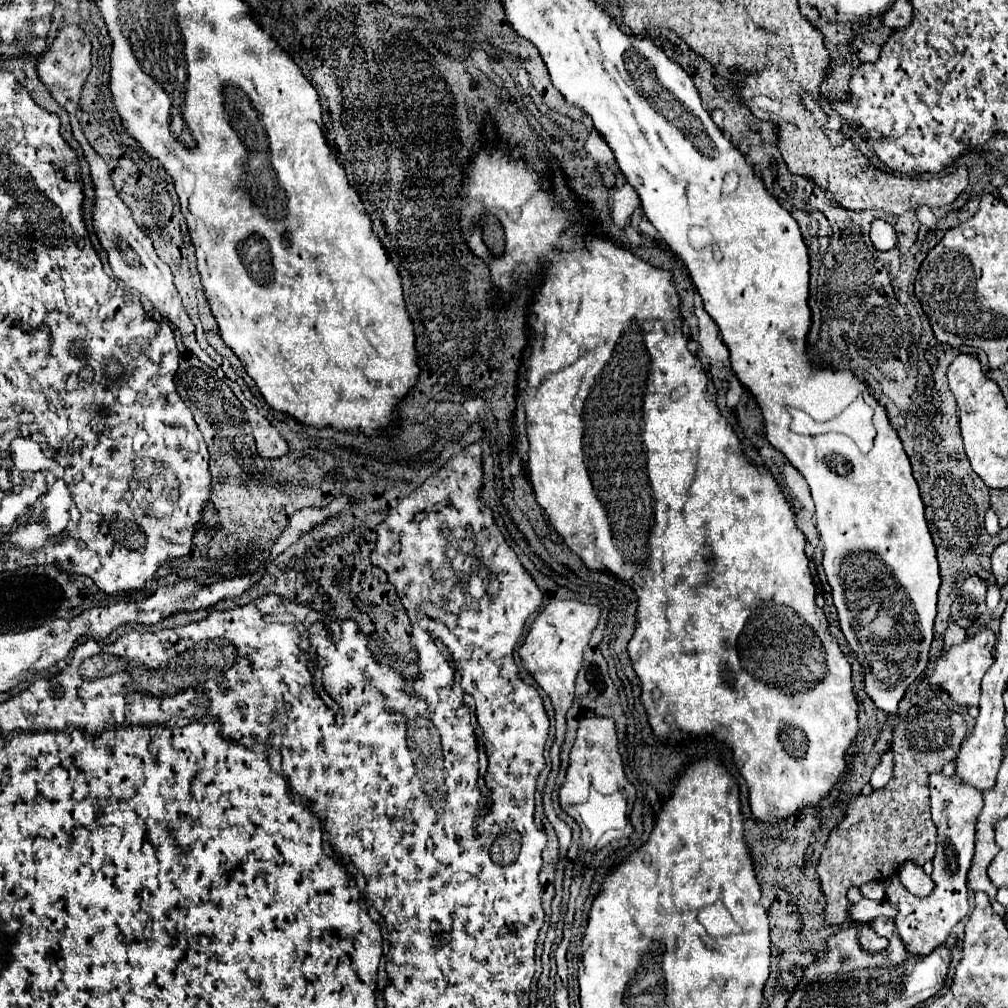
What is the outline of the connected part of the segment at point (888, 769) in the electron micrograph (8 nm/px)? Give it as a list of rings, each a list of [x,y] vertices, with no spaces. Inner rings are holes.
[[[888,749],[888,751],[882,755],[878,767],[874,769],[870,783],[872,783],[874,789],[880,789],[882,785],[886,785],[886,783],[890,781],[890,777],[892,777],[892,751]]]

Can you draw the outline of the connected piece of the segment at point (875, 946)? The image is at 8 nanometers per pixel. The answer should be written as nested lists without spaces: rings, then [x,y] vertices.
[[[858,925],[858,927],[860,927],[860,943],[862,943],[864,951],[868,951],[868,953],[880,953],[886,947],[886,939],[878,937],[874,933],[874,929],[870,929],[868,925]]]

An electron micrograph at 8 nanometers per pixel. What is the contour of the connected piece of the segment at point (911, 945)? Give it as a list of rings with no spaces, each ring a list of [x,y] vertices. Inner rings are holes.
[[[930,775],[930,797],[932,797],[932,821],[936,825],[936,855],[932,860],[932,880],[934,889],[928,897],[914,897],[910,895],[904,885],[900,883],[898,875],[886,881],[886,899],[898,909],[896,929],[906,945],[906,949],[914,955],[928,955],[936,947],[944,945],[948,933],[954,925],[968,915],[968,887],[966,887],[966,873],[972,865],[974,857],[974,833],[976,833],[976,819],[984,805],[982,791],[974,789],[972,785],[964,783],[958,775]]]

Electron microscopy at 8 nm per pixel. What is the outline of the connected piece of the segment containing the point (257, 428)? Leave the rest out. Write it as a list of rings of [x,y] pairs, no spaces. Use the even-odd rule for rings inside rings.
[[[250,421],[256,439],[258,455],[264,459],[276,459],[288,453],[288,443],[268,421]]]

